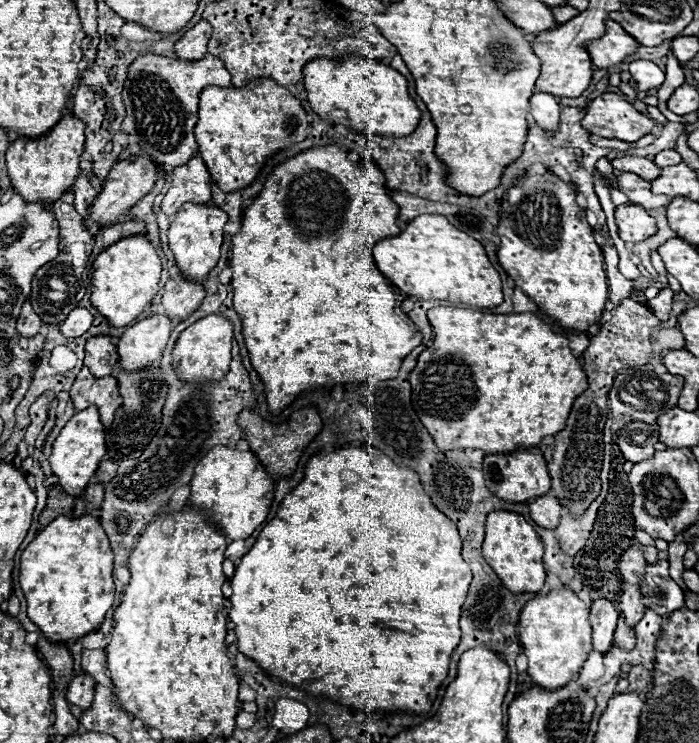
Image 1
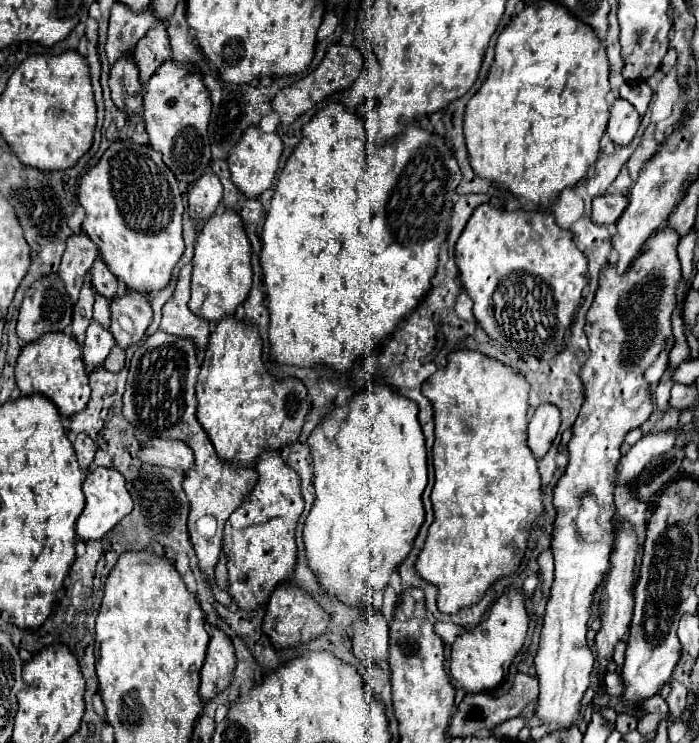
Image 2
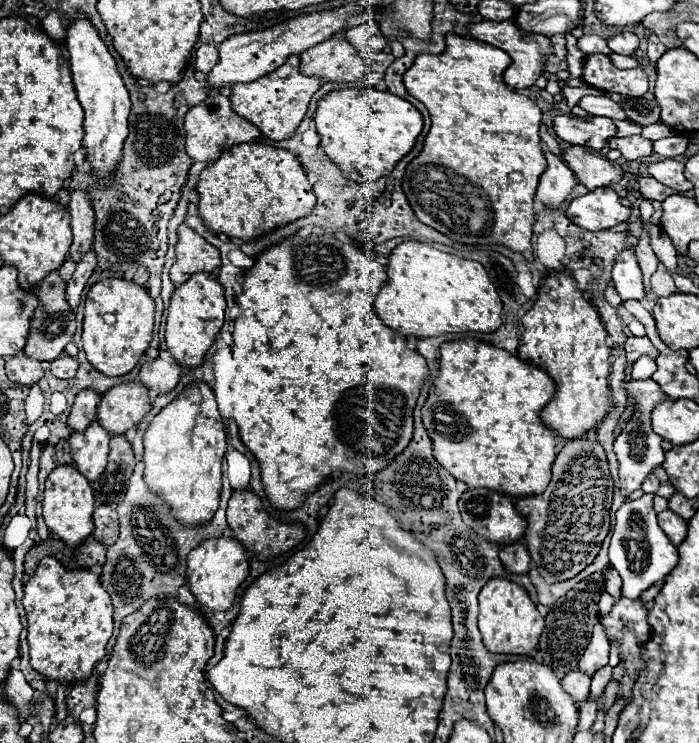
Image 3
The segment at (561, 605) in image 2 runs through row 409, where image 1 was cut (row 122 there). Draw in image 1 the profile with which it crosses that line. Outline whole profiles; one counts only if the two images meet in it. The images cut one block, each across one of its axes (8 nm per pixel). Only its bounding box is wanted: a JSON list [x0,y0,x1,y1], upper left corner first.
[582,92,654,142]

